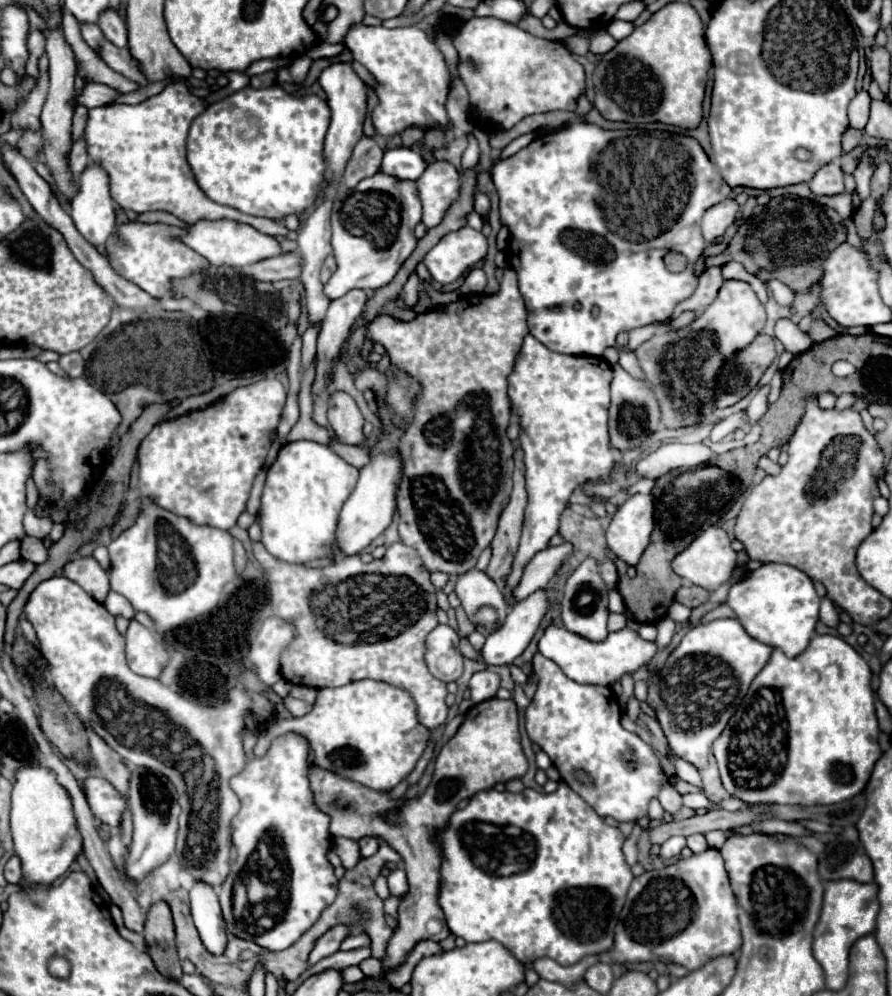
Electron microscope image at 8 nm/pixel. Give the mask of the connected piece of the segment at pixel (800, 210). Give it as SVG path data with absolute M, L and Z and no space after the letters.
M797 195L773 197L767 205L757 205L753 209L753 215L743 223L727 249L717 257L705 259L705 267L721 267L729 261L739 261L747 273L765 283L769 279L779 279L795 293L809 293L809 289L823 277L821 263L847 239L843 219L835 211L831 211L831 215L827 215L827 211L827 207L805 201Z

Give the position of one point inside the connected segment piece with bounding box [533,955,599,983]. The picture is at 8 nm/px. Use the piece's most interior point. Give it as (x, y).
(546, 968)

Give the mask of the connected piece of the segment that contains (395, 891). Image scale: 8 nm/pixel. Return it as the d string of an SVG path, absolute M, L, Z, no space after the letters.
M393 869L391 875L387 877L387 883L389 883L391 895L397 895L397 897L405 895L405 891L409 889L407 887L407 877L405 877L405 871L403 869Z

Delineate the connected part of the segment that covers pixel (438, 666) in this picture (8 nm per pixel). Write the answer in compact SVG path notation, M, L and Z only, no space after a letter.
M437 625L427 635L427 667L433 677L449 683L463 673L463 655L459 651L459 635L449 625Z

